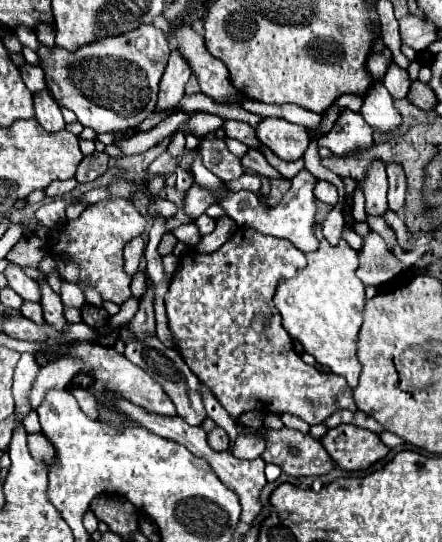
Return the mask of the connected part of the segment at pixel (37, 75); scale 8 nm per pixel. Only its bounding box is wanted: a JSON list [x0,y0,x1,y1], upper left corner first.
[22,64,46,92]

